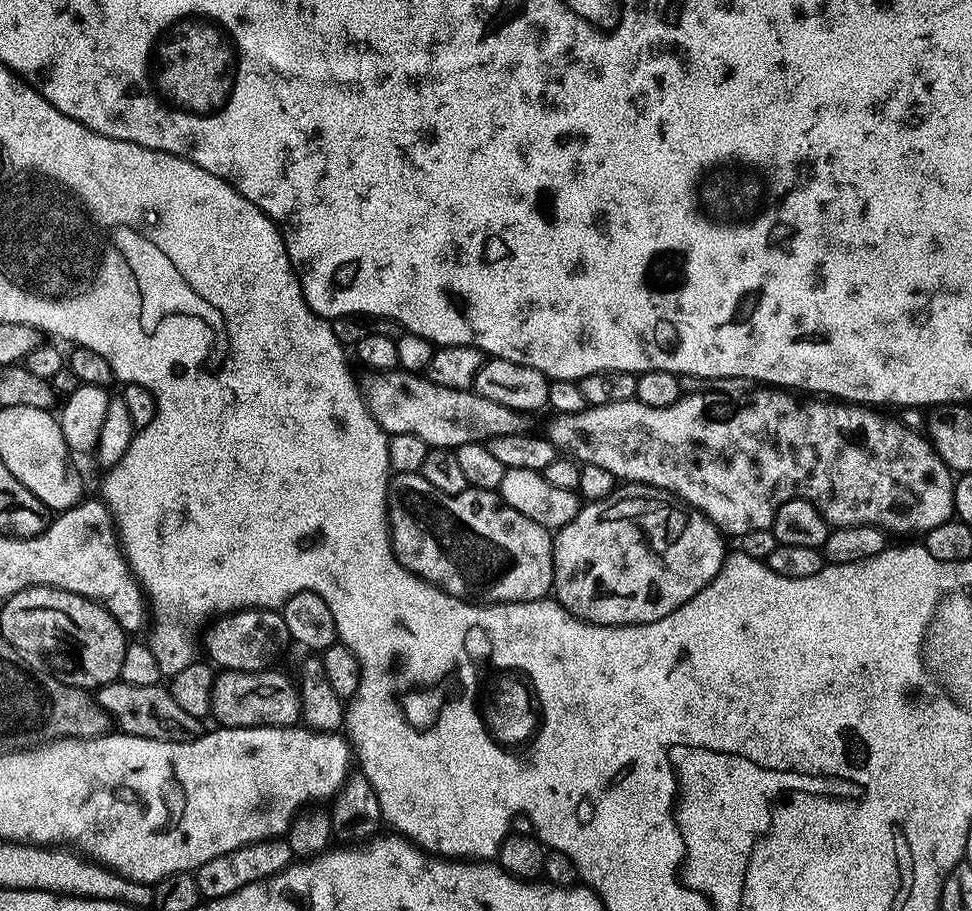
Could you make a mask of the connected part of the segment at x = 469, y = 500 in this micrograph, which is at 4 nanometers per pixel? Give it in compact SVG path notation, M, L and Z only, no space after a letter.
M397 472L388 481L386 515L392 537L392 555L408 573L420 576L448 596L491 606L542 600L553 591L553 533L518 514L514 506L506 506L496 492L468 488L460 494L442 494L442 490L434 490L419 472Z

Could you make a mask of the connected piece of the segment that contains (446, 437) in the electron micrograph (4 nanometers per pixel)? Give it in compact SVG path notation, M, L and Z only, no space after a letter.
M403 370L372 372L369 377L362 384L364 402L370 415L389 434L418 434L433 448L455 450L466 442L486 442L494 436L525 431L525 419L513 408L490 402L474 390L438 386L423 375Z

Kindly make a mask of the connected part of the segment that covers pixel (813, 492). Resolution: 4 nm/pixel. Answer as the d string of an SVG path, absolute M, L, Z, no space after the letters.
M756 386L736 399L729 399L721 392L704 391L681 395L674 406L662 406L651 408L641 400L627 400L626 402L610 402L609 404L594 404L581 410L578 414L556 414L551 418L552 425L546 429L546 435L557 453L563 454L577 462L587 462L594 466L602 466L602 470L610 470L617 481L628 481L634 484L653 484L655 488L662 488L671 492L675 499L696 508L708 520L711 520L721 533L732 538L739 538L750 530L762 530L771 528L774 522L774 514L778 514L778 506L782 502L791 500L808 500L828 521L829 525L845 528L846 526L862 526L870 524L874 528L882 528L885 533L892 532L917 532L923 534L934 530L934 526L942 526L942 522L953 519L956 511L954 494L956 485L954 473L945 464L944 459L932 448L932 441L927 435L915 432L907 428L900 420L892 416L883 416L883 411L872 406L861 406L847 402L837 402L832 398L805 398L792 390L785 390L775 386Z

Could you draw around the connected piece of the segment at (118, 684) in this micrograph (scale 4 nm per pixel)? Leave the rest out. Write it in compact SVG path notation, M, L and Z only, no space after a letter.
M118 679L112 684L102 685L95 693L95 697L112 717L113 725L126 736L150 738L162 742L182 742L202 736L206 731L205 721L194 714L186 714L186 710L182 710L182 706L174 702L171 691L160 684L130 686L126 681Z

